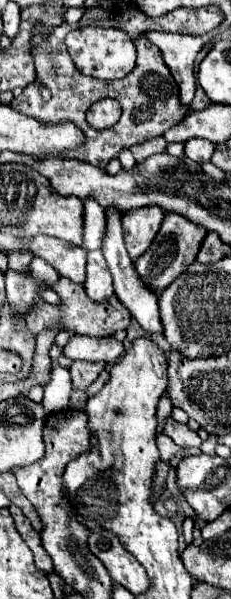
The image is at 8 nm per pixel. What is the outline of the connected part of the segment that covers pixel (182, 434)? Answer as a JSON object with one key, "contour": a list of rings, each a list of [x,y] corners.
{"contour":[[[171,417],[167,419],[165,435],[169,435],[179,447],[201,447],[201,443],[203,443],[195,431],[191,431],[187,425],[173,421]]]}

